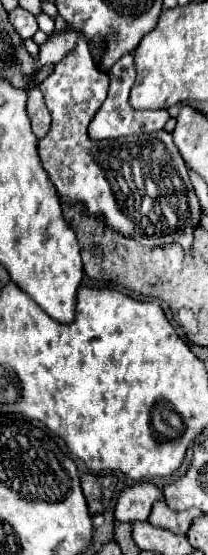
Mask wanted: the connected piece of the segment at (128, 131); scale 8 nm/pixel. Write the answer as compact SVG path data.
M125 54L123 58L119 58L109 70L109 96L103 102L103 106L97 110L97 114L93 116L91 124L89 124L89 136L93 136L93 140L107 140L107 138L117 138L117 136L131 136L131 134L149 134L155 130L161 130L165 126L165 122L169 120L167 110L135 110L129 104L129 90L135 82L135 62L133 62L133 54Z

